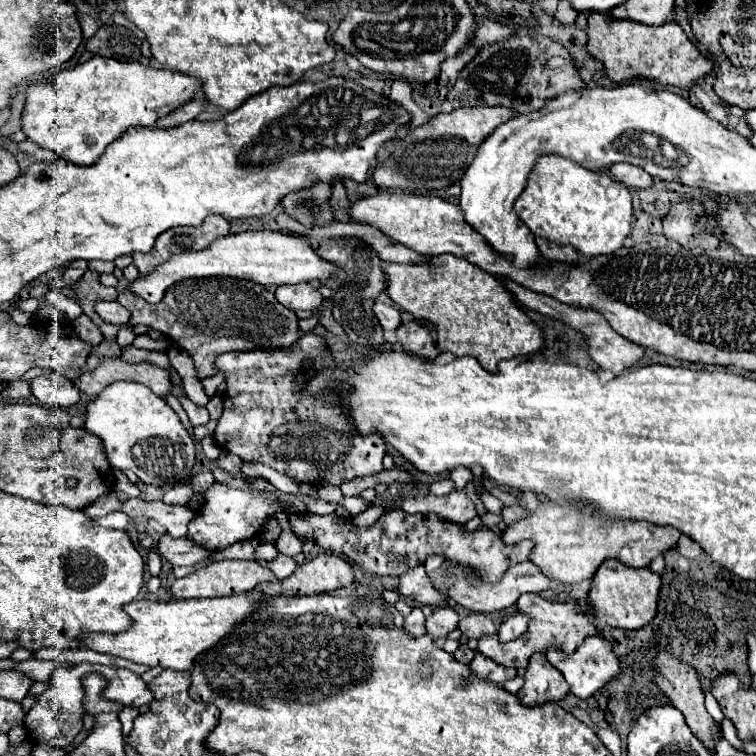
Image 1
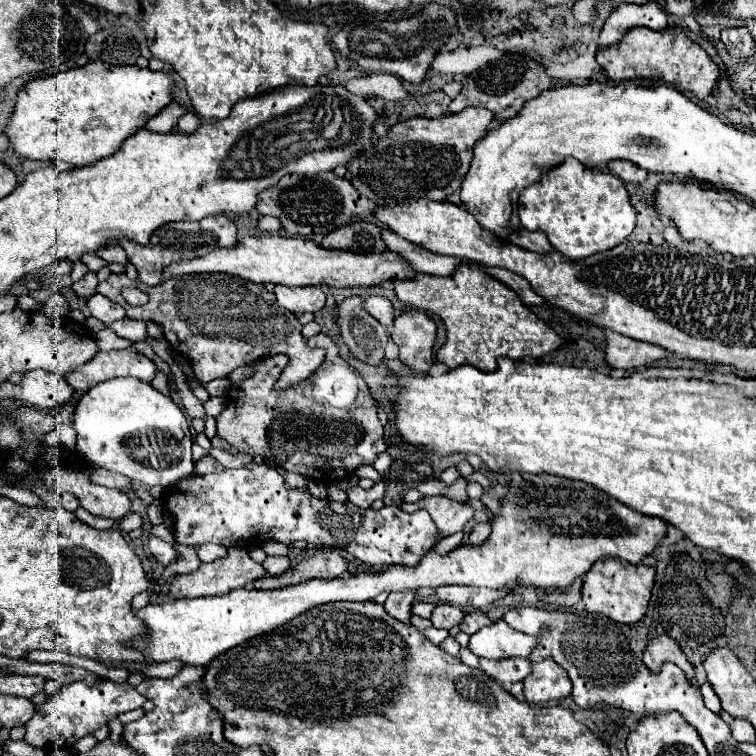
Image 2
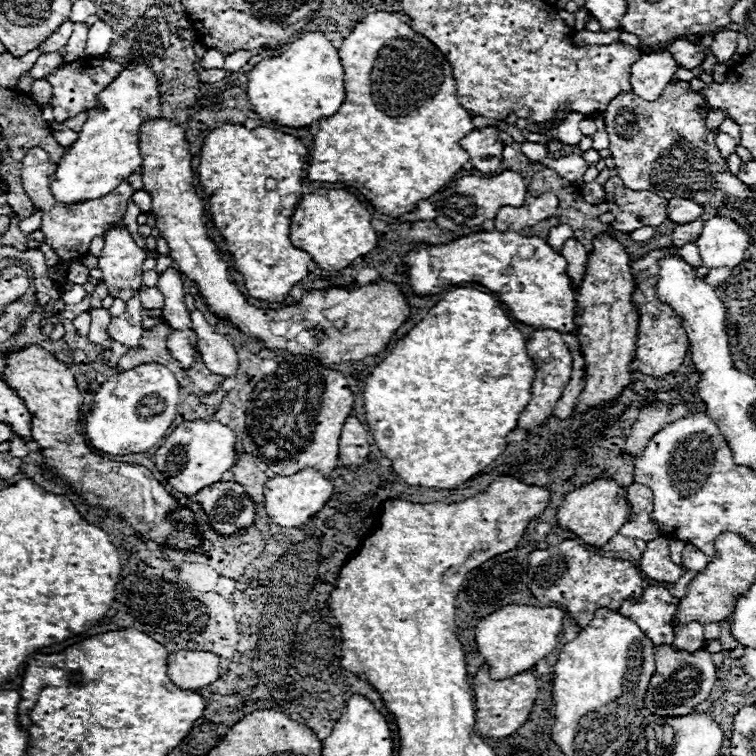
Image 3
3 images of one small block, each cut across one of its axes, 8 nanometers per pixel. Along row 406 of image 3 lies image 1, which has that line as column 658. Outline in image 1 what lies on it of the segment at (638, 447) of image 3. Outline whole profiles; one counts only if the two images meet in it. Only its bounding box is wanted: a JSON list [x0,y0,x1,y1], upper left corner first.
[654,646,718,748]

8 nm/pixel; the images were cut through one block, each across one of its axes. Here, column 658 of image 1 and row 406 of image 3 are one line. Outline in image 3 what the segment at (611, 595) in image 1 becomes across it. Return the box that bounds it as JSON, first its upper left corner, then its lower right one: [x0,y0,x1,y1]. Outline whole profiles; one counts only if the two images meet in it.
[576,234,638,412]

